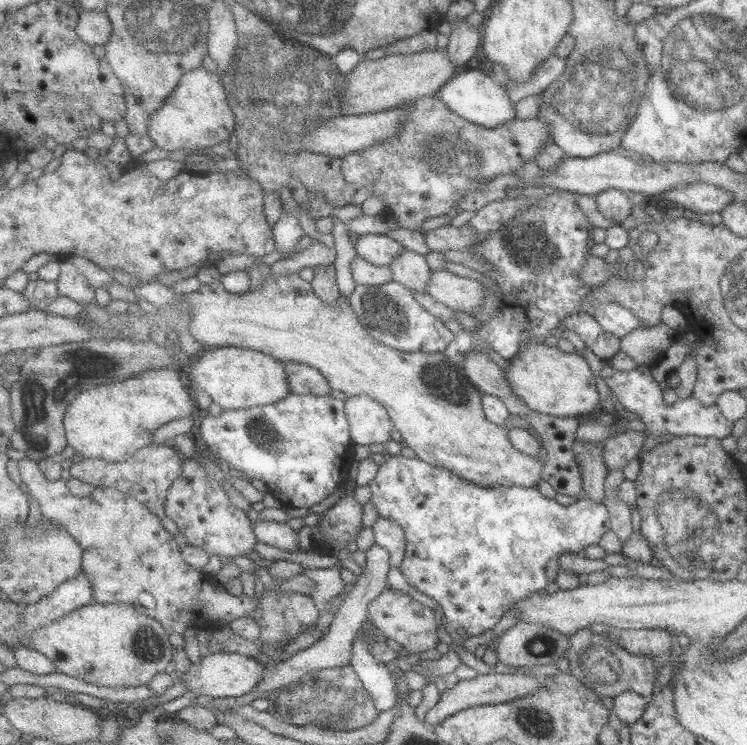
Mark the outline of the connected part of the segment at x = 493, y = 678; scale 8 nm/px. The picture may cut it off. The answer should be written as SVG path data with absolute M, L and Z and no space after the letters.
M477 674L474 678L460 680L452 689L440 695L438 702L425 714L425 722L435 728L461 709L484 704L499 704L535 692L541 686L536 678L522 674Z

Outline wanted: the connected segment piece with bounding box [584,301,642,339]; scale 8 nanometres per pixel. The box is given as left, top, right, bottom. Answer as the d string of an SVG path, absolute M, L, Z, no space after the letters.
M616 302L598 304L596 307L585 307L584 312L595 319L605 334L613 334L618 339L642 326L634 314Z

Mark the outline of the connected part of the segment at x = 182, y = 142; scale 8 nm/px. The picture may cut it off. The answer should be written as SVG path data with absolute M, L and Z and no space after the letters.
M206 70L189 72L181 86L164 100L164 105L152 114L149 136L164 150L190 150L191 153L209 151L211 146L228 142L236 129L236 113L228 103L228 93L217 72Z

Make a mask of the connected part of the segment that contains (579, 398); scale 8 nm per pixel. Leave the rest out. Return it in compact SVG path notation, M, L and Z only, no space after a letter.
M525 342L515 357L507 359L507 368L504 373L511 393L519 397L531 411L579 420L601 411L595 377L583 356L575 352L567 354L555 345Z

